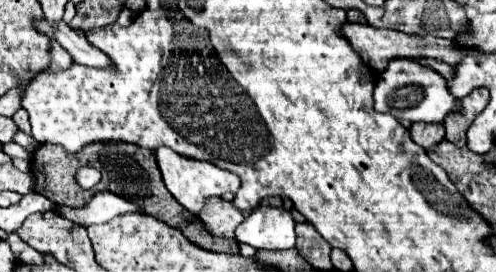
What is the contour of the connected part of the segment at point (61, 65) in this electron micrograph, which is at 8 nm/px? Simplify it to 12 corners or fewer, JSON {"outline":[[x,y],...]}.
{"outline":[[52,41],[50,69],[66,69],[72,65],[68,51]]}

